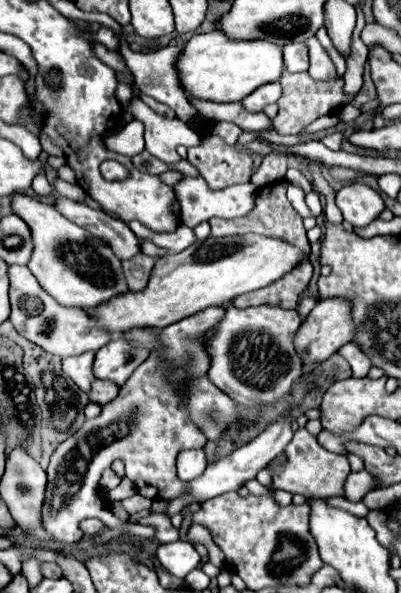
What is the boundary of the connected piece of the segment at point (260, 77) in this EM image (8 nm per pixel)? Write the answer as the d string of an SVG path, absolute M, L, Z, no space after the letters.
M220 29L194 35L184 45L184 55L180 55L180 79L184 83L184 89L190 95L218 103L242 101L258 87L278 81L282 71L284 59L280 45L266 39L252 41L230 39Z

